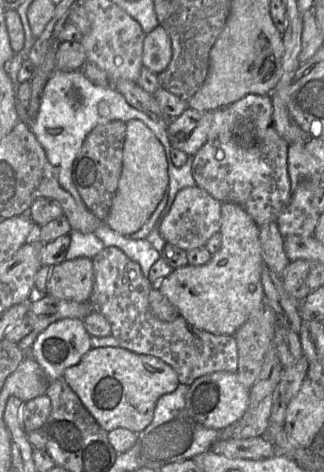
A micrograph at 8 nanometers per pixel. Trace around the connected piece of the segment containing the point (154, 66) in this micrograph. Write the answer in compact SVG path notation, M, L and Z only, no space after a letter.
M157 26L145 35L142 64L149 71L159 74L169 65L172 57L171 41L162 26Z

